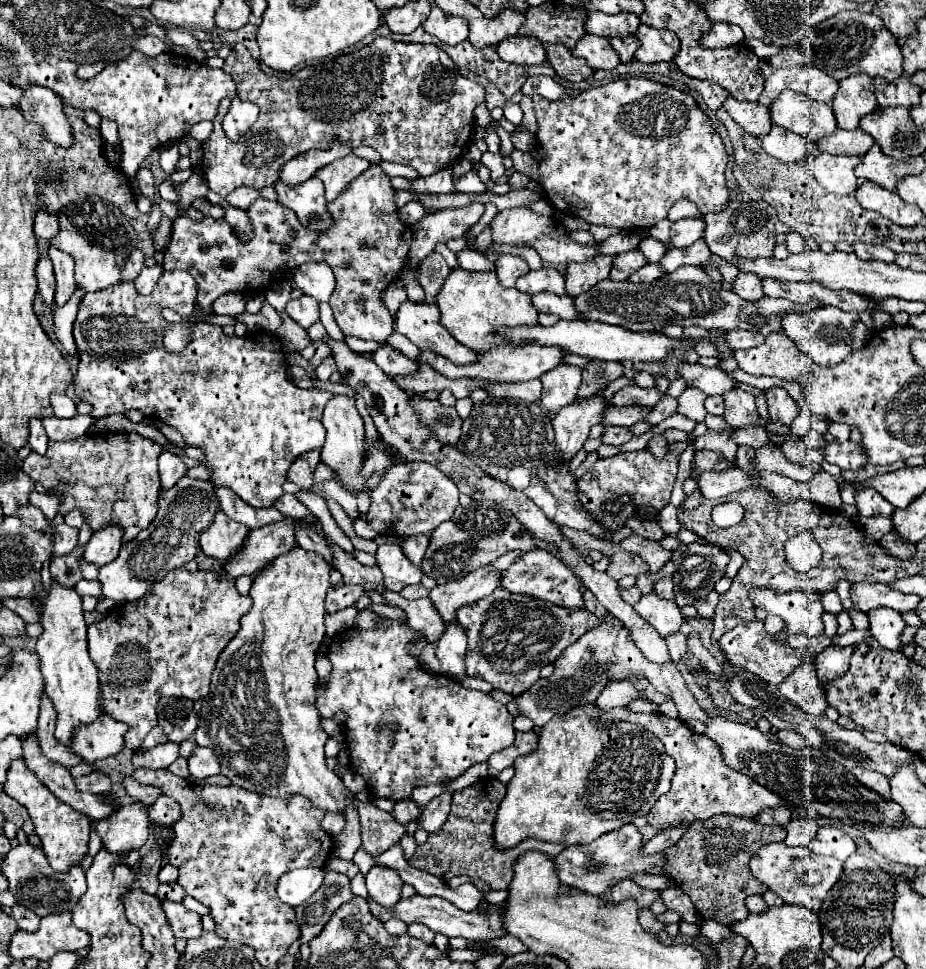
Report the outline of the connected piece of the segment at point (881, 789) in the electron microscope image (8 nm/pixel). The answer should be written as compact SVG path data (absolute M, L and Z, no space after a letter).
M856 766L856 768L852 770L852 774L854 774L854 778L856 778L864 788L876 792L884 802L890 802L890 800L892 800L892 798L890 798L890 784L888 784L888 780L886 780L882 774L872 772L872 770L866 770L866 768L862 768L862 766Z

